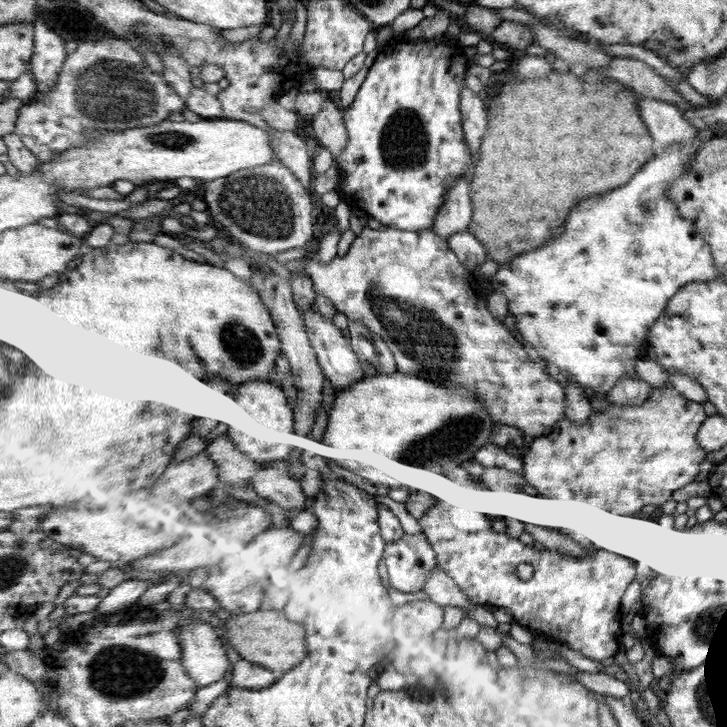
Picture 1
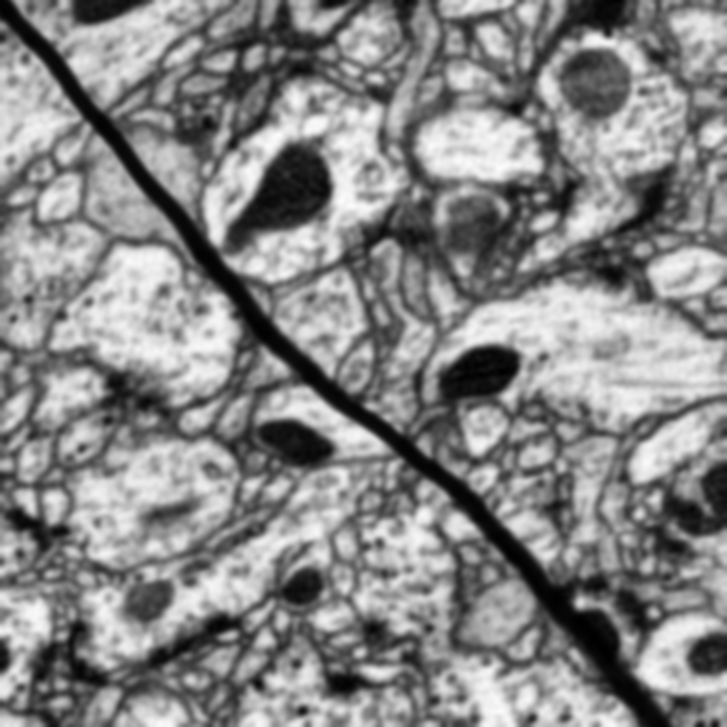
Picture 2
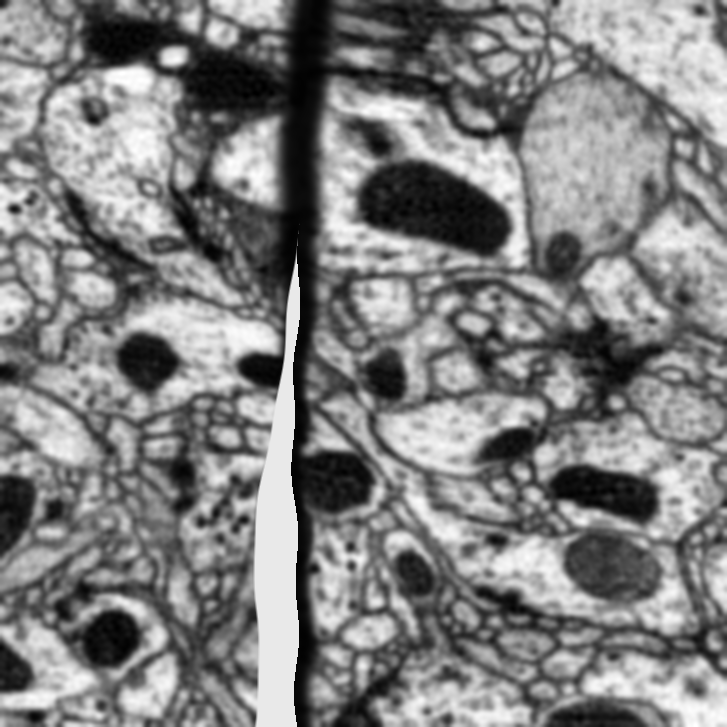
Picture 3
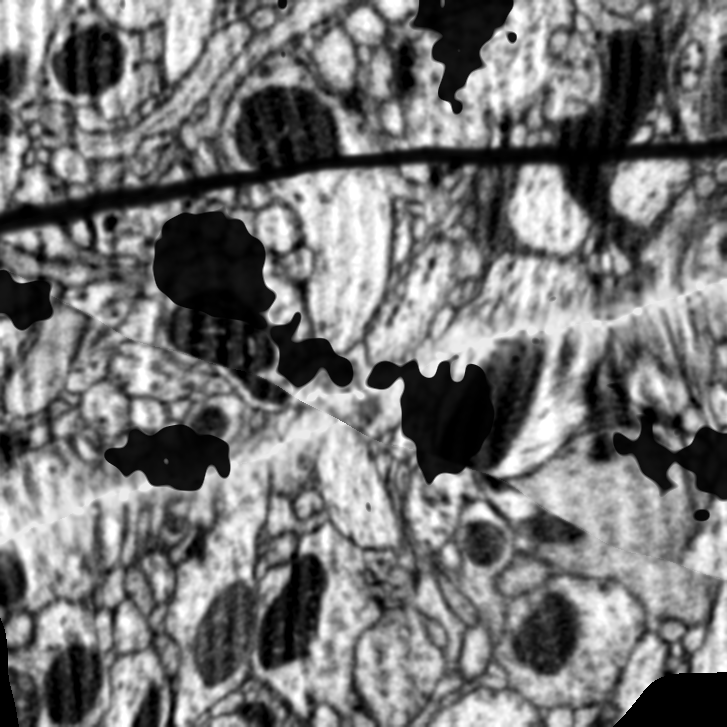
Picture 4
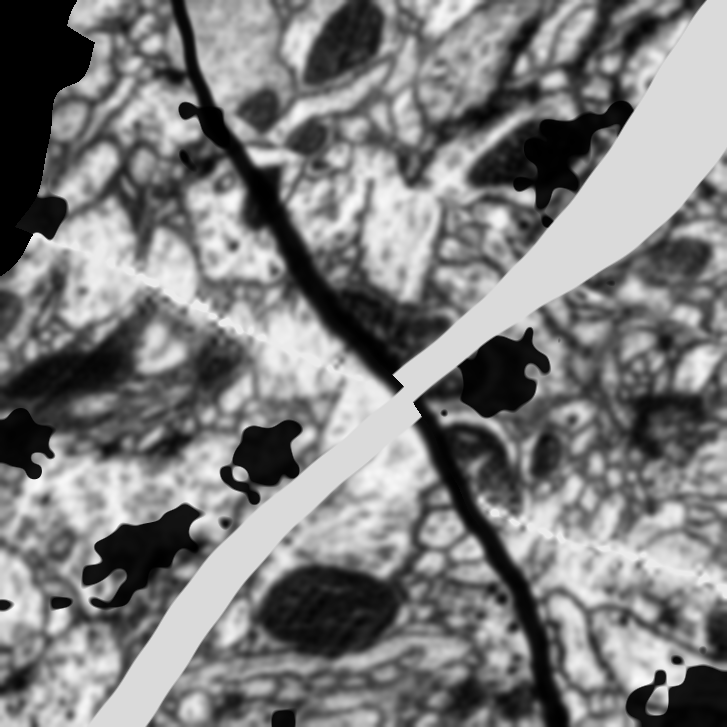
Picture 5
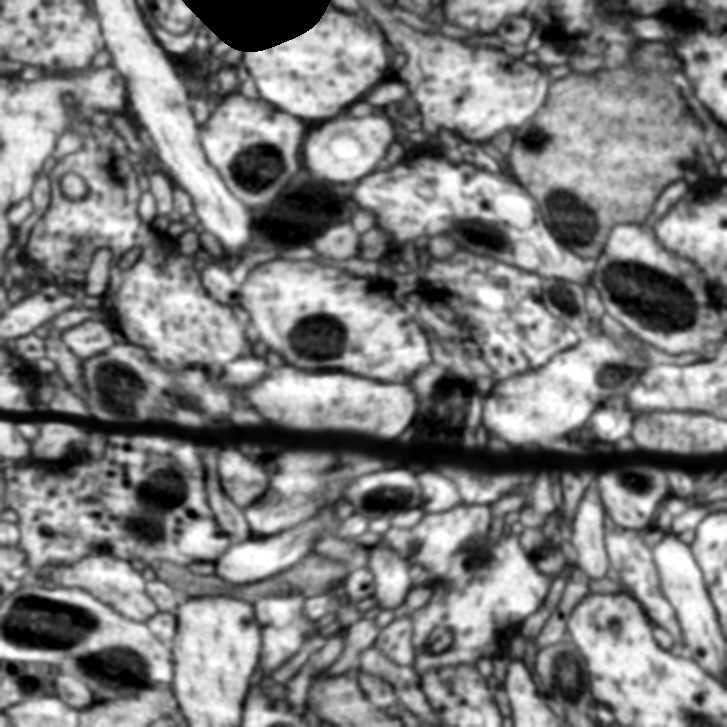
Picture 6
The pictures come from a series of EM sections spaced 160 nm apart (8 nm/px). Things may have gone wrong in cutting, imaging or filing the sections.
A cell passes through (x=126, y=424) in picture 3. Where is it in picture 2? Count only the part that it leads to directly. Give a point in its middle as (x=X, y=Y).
(x=611, y=507)

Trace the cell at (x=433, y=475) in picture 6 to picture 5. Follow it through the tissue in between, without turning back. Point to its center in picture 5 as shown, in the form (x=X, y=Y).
(x=574, y=415)

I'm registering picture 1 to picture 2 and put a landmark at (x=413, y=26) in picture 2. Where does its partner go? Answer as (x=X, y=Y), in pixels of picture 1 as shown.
(x=305, y=34)

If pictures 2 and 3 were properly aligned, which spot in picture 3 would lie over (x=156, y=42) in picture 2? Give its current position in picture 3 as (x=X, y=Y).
(x=547, y=7)

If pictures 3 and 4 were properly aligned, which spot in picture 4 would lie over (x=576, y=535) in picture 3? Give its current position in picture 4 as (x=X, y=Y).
(x=255, y=578)

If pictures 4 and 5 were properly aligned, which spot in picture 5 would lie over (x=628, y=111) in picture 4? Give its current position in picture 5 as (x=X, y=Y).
(x=48, y=374)

